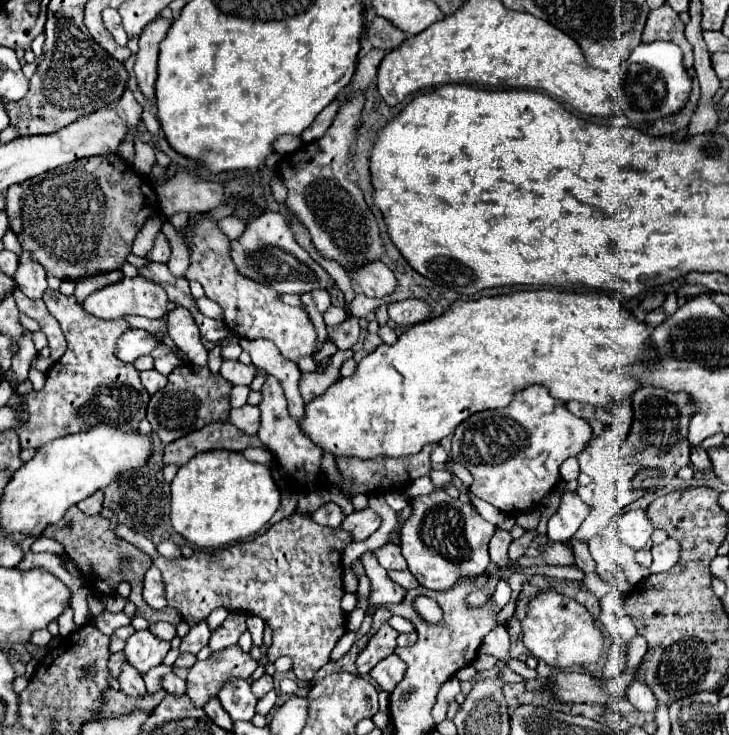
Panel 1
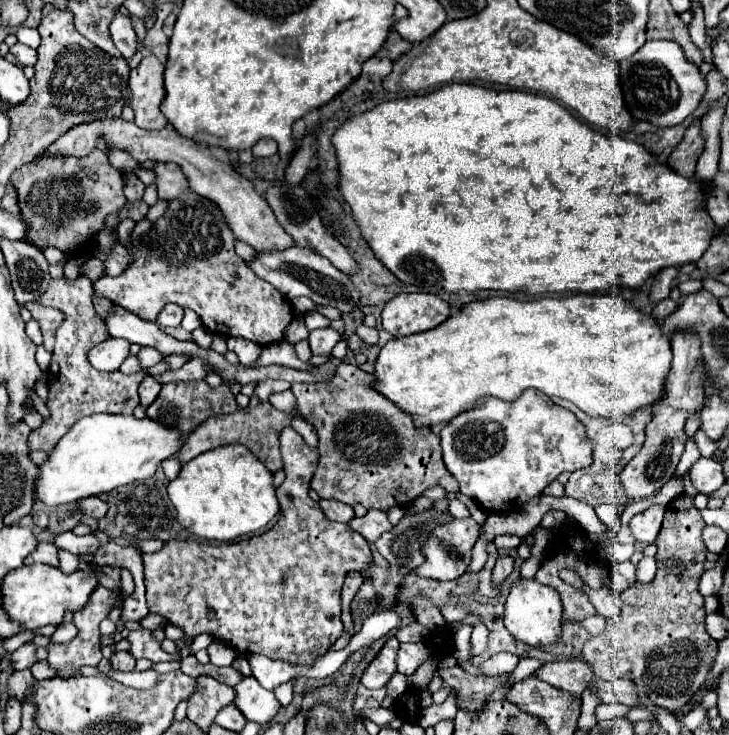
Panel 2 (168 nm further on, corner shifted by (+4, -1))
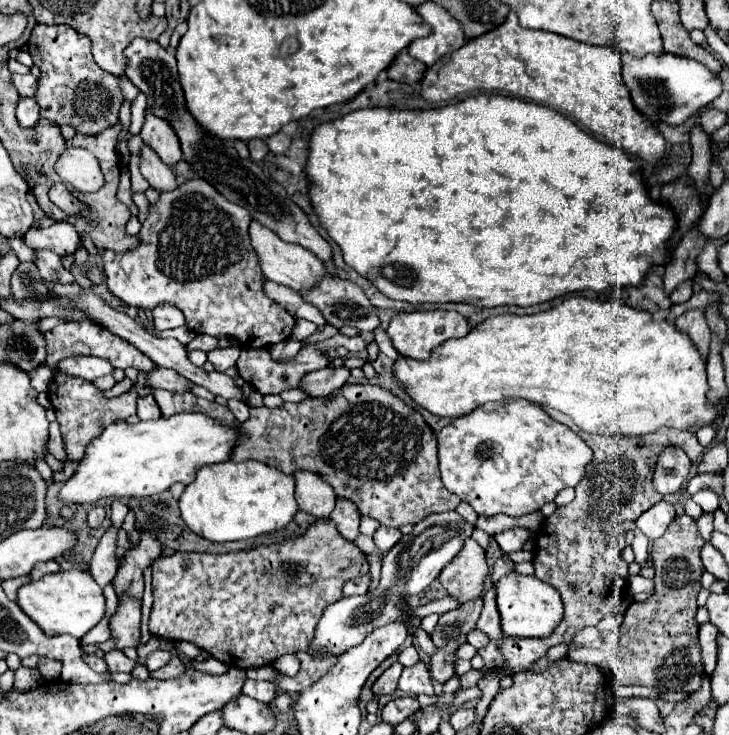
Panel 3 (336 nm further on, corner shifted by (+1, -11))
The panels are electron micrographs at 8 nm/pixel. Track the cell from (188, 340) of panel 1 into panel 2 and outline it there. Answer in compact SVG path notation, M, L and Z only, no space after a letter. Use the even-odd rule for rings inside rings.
M168 304L162 308L162 312L158 314L158 324L160 326L180 326L182 322L182 316L184 316L184 310L176 304Z

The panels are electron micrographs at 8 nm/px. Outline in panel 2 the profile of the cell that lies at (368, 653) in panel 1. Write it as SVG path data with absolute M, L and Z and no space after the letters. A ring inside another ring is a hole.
M388 638L384 648L378 652L378 656L372 660L372 664L362 674L362 684L366 688L384 688L388 680L396 672L396 652L400 648L400 642L396 638Z

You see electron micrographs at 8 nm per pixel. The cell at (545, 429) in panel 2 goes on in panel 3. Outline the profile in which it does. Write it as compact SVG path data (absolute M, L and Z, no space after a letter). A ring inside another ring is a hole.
M529 400L491 402L475 408L475 412L453 420L437 434L437 450L443 486L463 502L471 504L481 516L531 514L543 504L555 500L559 490L577 486L585 478L587 464L593 460L593 450L571 428L555 422L541 410L541 406Z

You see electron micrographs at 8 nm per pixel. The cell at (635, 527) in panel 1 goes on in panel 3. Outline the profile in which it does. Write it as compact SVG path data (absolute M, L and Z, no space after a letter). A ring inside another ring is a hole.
M661 500L659 504L655 504L647 512L643 512L635 520L635 526L653 542L653 540L657 540L657 538L663 536L663 532L667 530L667 526L671 524L673 518L675 518L673 506L669 502L665 502L665 500Z

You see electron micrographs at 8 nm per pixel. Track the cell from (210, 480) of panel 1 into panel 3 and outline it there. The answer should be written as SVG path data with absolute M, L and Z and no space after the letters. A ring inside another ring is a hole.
M219 462L203 466L179 498L181 518L191 532L211 542L247 540L287 526L295 512L295 480L263 462Z

